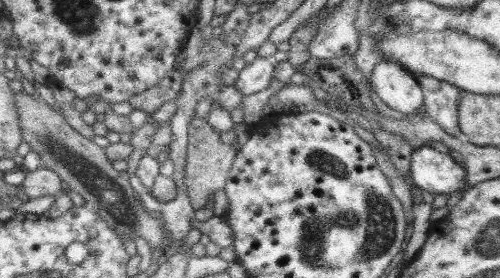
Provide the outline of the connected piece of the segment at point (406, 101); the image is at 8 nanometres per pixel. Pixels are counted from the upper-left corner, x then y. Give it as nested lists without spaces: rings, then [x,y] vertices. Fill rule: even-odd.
[[[383,59],[373,68],[370,86],[389,108],[415,115],[424,105],[422,88],[407,69],[393,59]]]

